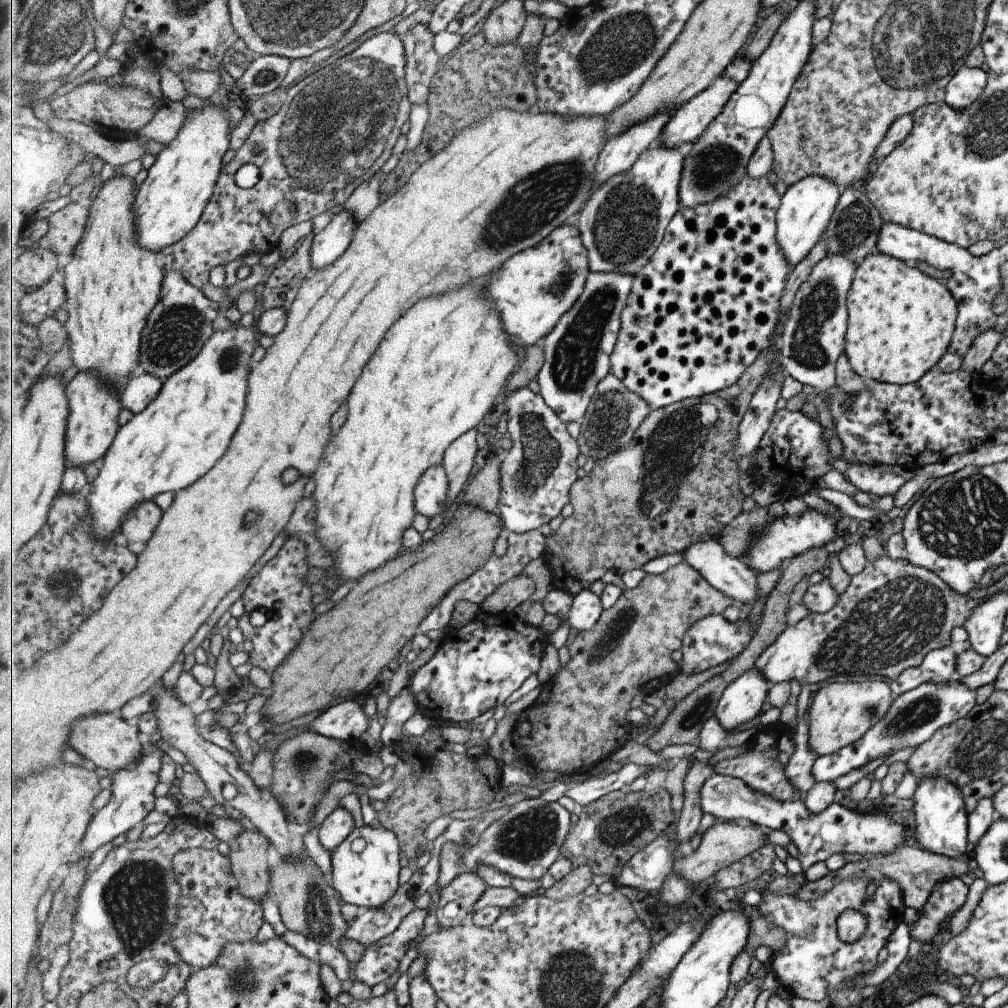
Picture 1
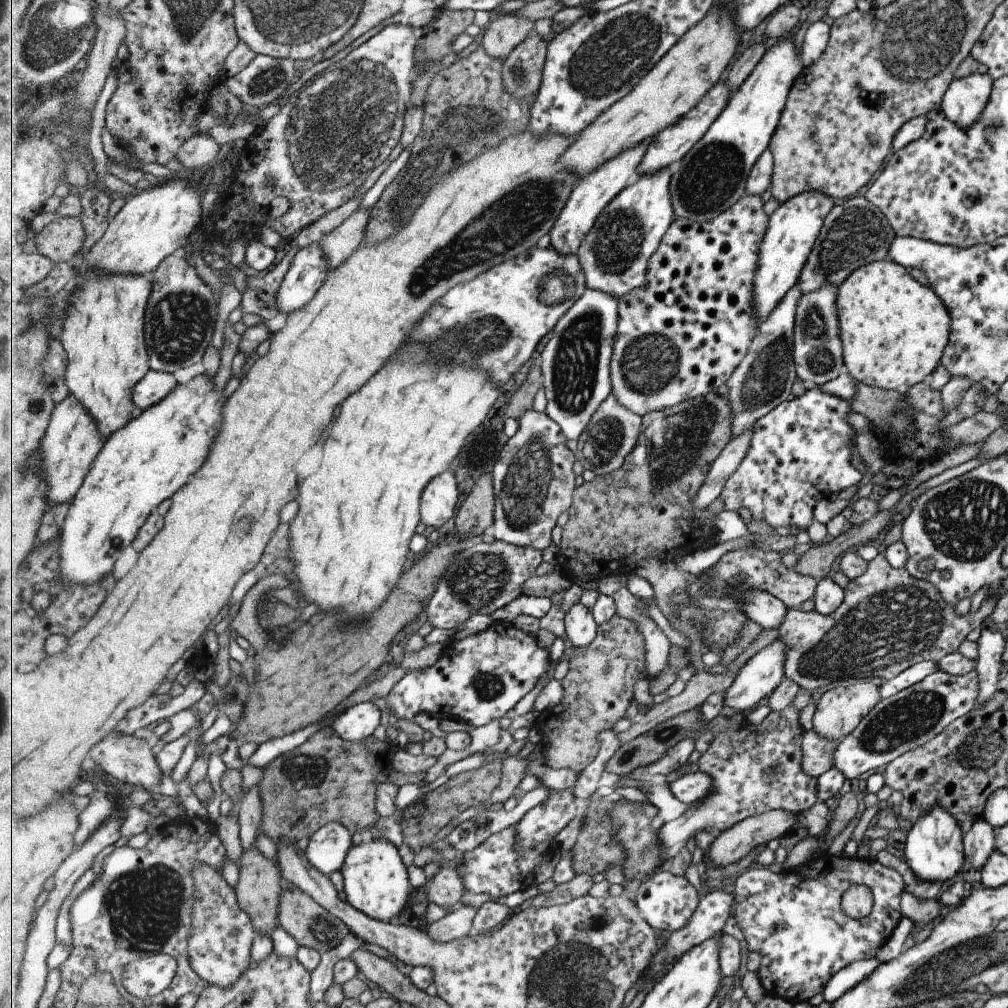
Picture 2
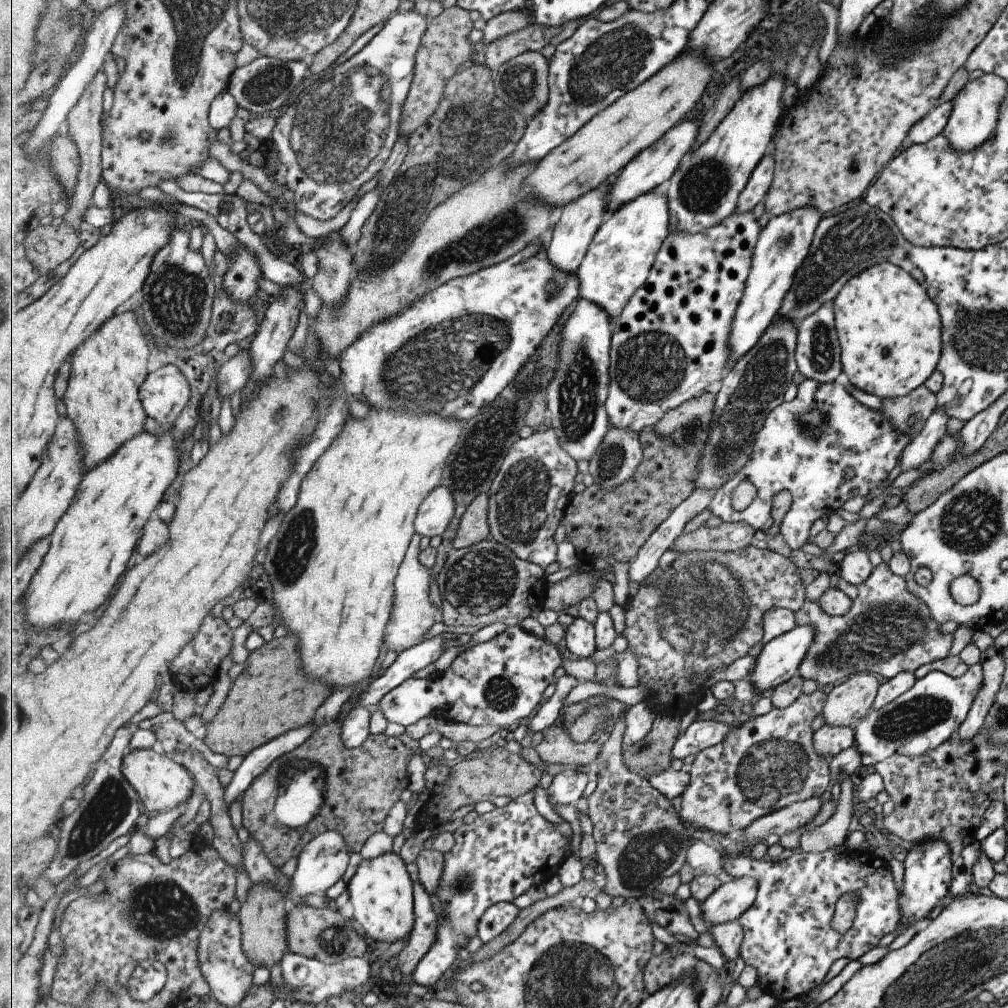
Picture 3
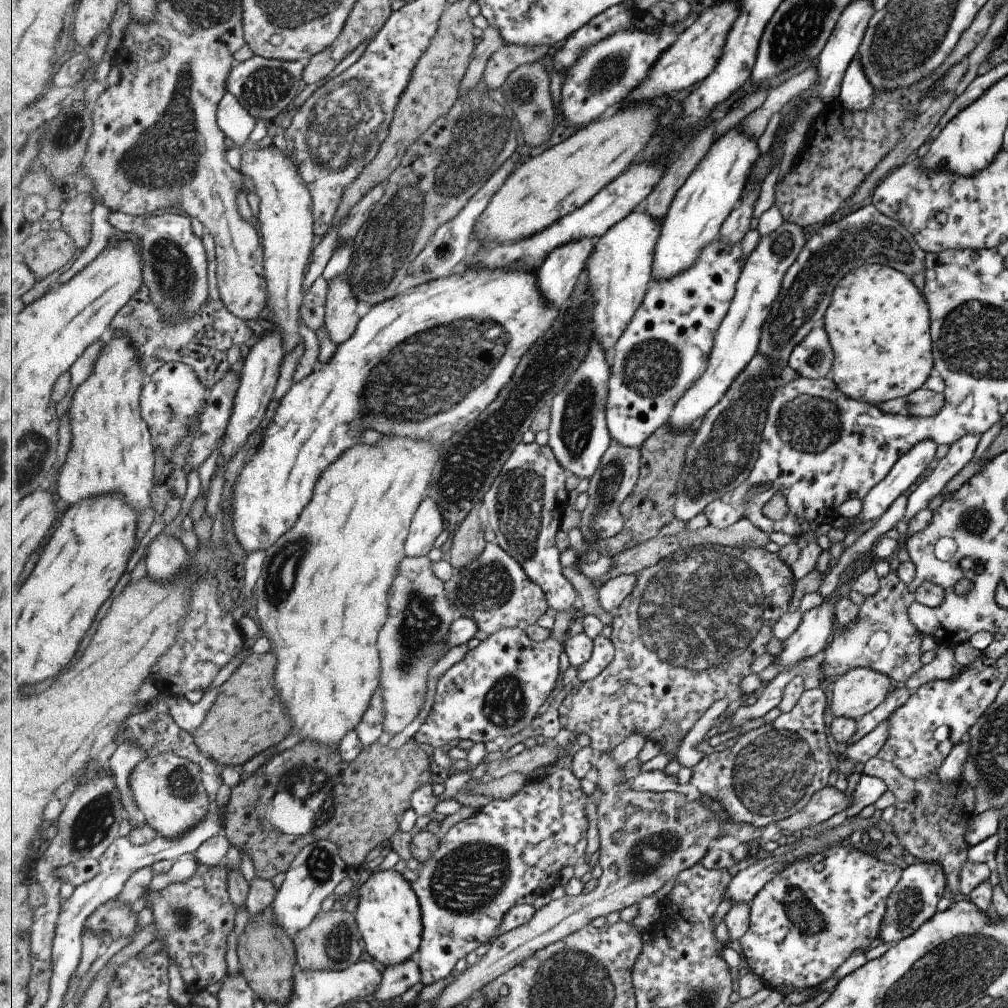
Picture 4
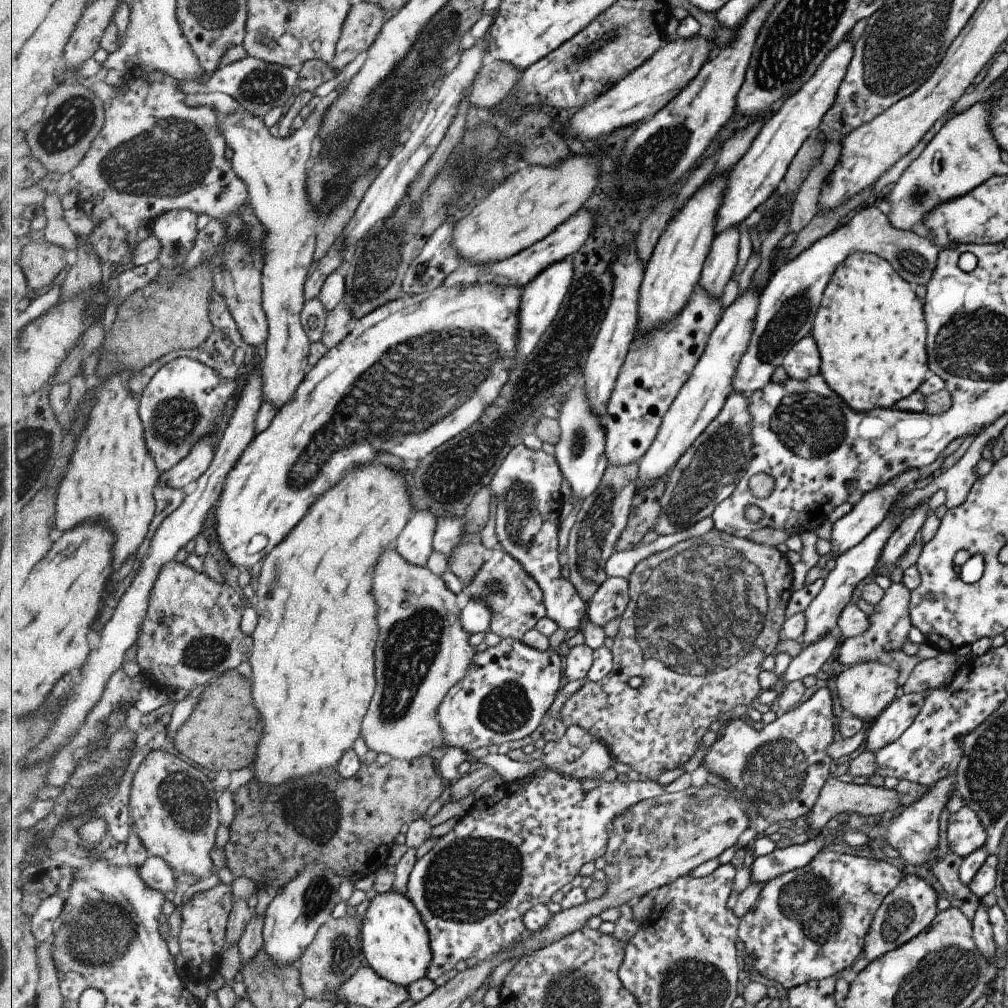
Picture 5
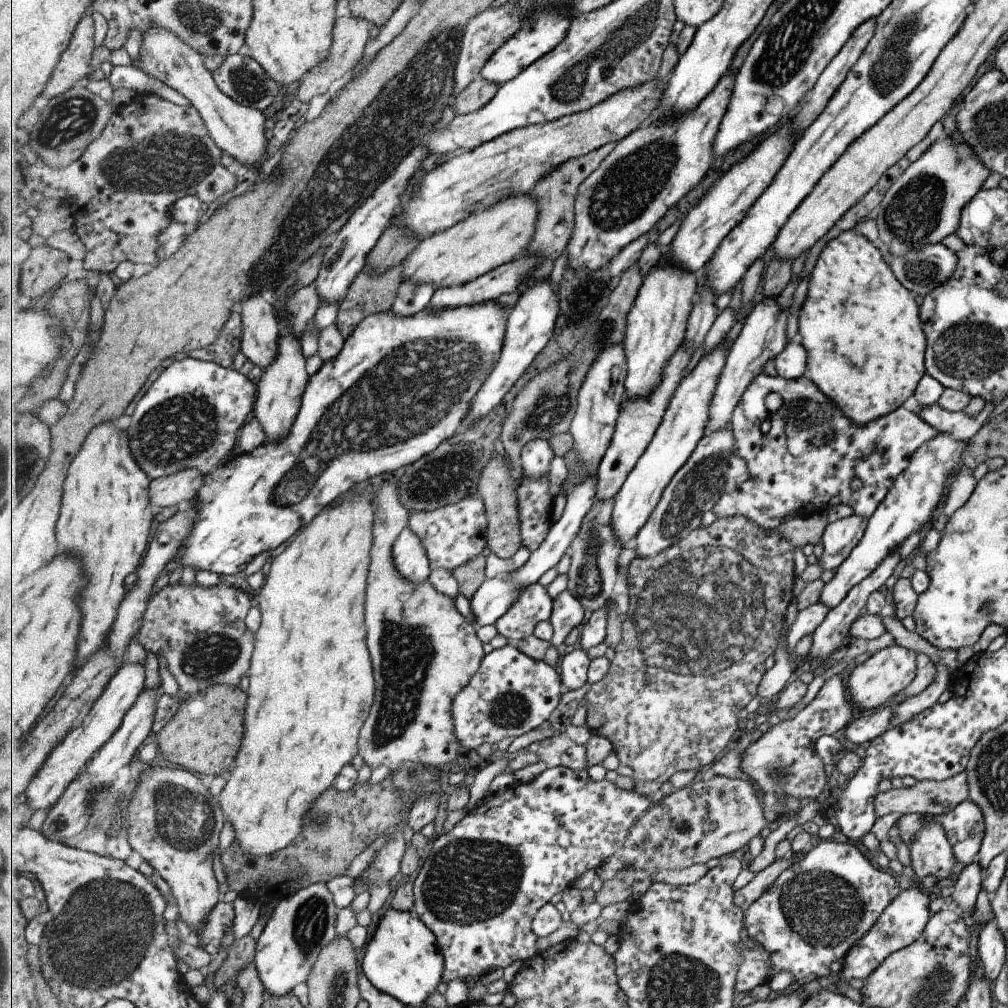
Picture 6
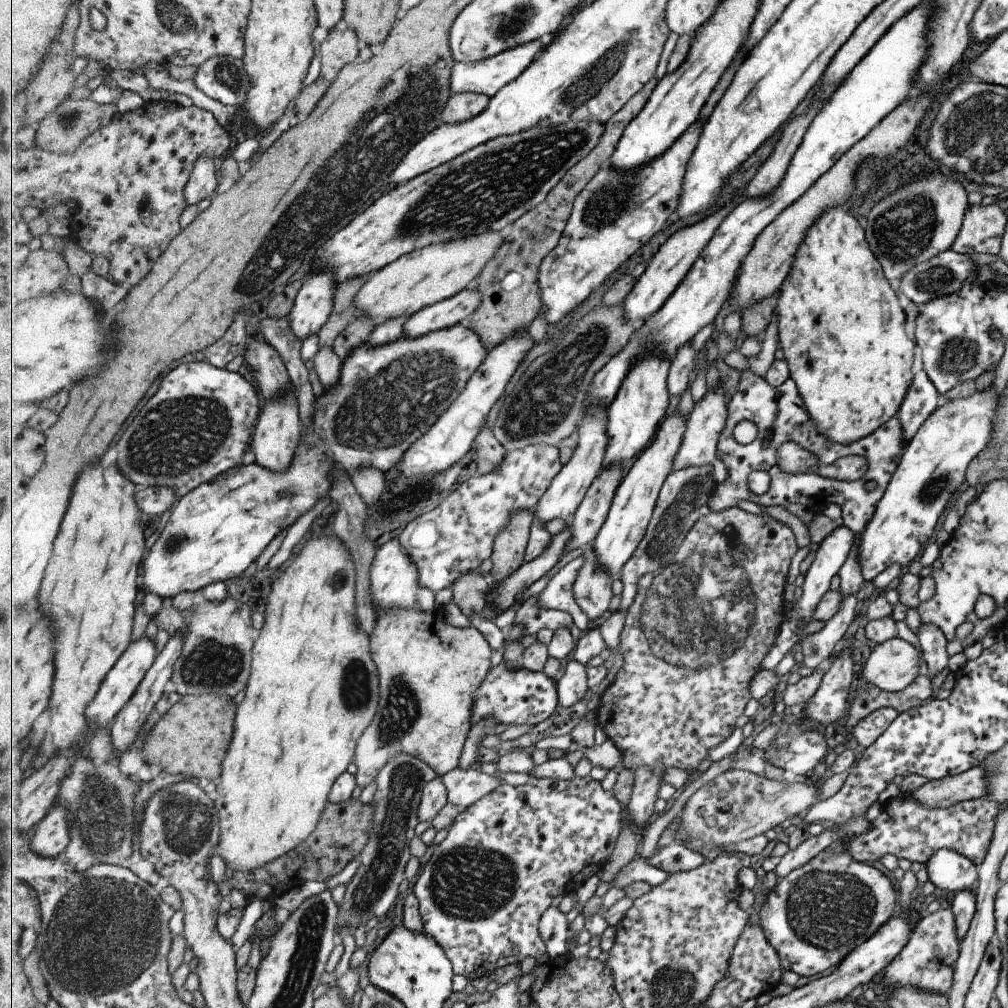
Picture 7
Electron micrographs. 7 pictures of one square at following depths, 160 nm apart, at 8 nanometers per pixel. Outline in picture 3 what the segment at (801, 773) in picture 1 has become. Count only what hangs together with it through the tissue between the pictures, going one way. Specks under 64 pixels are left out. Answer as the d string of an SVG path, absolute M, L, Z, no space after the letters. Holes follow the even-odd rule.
M824 725L813 732L813 747L817 754L829 757L835 757L839 752L850 748L853 743L853 725L852 726L828 726Z

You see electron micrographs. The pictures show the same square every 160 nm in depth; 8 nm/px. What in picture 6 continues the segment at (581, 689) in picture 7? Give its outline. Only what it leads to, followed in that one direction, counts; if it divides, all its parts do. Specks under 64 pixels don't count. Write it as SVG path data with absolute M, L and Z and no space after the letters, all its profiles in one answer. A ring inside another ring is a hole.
M575 647L562 657L561 678L569 690L580 689L588 681L592 658L582 647Z

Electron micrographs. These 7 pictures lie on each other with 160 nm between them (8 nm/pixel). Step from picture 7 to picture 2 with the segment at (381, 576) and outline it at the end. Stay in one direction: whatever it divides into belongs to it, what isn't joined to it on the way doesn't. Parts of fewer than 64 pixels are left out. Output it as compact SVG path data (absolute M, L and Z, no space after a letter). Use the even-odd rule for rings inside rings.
M453 470L441 474L440 477L425 488L421 500L421 514L426 526L440 528L455 514L459 506L459 490L457 490L457 478Z

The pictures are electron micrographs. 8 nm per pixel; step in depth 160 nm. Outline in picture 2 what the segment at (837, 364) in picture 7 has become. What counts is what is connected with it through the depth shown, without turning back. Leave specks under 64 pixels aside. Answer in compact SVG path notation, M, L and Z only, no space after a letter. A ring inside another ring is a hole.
M886 258L885 260L873 260L865 266L859 266L853 272L850 272L849 277L845 278L845 281L838 286L836 293L836 314L839 324L839 338L841 340L841 356L843 362L843 371L847 372L855 383L861 382L865 386L876 388L879 390L895 390L901 393L907 392L911 386L915 386L921 383L924 379L933 373L933 370L940 364L940 359L948 342L949 337L949 316L947 310L941 306L939 298L931 292L931 288L921 286L919 282L915 282L909 275L909 269L894 261Z

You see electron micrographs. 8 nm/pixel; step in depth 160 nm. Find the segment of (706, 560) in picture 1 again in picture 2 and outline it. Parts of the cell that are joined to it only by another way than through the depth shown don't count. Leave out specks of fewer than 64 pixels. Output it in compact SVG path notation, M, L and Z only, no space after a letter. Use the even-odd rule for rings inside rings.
M747 588L745 592L743 608L749 619L759 624L763 630L779 628L787 612L785 606L765 590Z

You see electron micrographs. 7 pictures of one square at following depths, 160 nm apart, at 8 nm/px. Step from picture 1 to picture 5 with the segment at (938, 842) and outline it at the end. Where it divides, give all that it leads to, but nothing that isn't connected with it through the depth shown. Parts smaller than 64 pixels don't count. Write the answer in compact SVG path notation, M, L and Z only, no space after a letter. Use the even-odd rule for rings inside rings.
M905 875L881 900L873 915L871 924L864 936L864 945L860 957L868 961L879 958L889 950L893 950L908 940L911 940L916 934L919 934L938 913L935 903L937 893L925 882L925 880L916 875Z

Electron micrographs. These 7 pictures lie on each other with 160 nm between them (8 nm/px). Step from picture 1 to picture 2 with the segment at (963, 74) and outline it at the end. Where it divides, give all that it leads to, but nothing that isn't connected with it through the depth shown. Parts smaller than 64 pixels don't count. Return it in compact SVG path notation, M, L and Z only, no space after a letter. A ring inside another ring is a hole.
M978 73L953 80L943 94L939 111L957 128L969 128L981 116L993 81L987 74Z

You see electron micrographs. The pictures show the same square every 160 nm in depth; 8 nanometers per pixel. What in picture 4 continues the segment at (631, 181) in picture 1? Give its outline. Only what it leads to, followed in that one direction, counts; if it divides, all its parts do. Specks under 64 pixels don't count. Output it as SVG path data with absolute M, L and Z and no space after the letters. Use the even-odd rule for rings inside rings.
M647 210L633 211L596 240L596 248L588 260L586 271L595 305L595 338L602 342L605 350L614 348L624 336L637 309L644 304L653 279L656 246L663 228L664 220L654 217Z

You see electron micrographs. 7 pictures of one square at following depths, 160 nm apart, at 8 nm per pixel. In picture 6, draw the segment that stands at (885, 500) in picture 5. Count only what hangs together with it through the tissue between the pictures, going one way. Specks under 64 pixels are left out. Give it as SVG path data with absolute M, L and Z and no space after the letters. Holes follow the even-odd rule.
M853 514L827 523L820 538L822 554L817 559L823 571L836 569L847 558L851 549L863 536L867 521L867 517Z

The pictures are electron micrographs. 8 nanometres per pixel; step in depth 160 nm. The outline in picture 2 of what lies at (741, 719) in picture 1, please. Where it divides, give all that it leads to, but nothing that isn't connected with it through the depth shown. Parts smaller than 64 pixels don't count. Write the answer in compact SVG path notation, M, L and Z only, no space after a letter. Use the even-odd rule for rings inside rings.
M776 638L761 652L757 652L735 678L732 688L725 693L724 706L741 713L751 710L763 698L769 697L769 694L785 680L785 650L785 642Z

